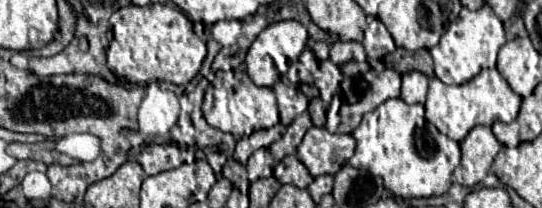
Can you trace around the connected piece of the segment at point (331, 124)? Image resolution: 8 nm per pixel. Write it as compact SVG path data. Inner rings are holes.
M386 69L377 73L376 71L368 71L368 73L360 73L352 79L346 79L342 85L340 85L340 93L336 93L332 97L332 103L328 107L328 121L326 121L326 129L330 133L352 133L362 115L368 113L368 111L374 111L380 103L384 103L386 99L392 99L392 97L400 97L402 75L394 69Z

